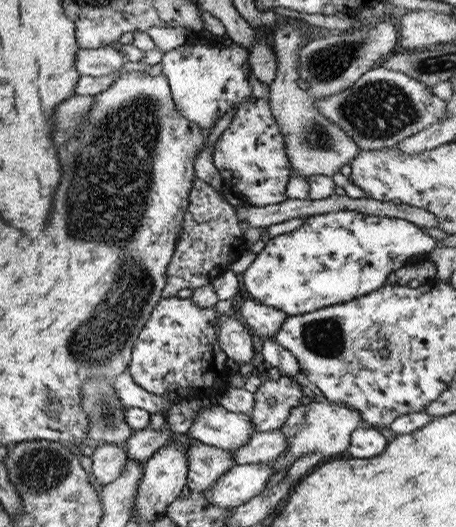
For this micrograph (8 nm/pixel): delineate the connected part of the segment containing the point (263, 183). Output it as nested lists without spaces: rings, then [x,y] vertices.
[[[250,99],[235,109],[231,123],[213,144],[212,150],[212,163],[219,172],[222,188],[242,196],[247,205],[279,204],[287,199],[286,184],[291,164],[270,106],[263,99]]]

